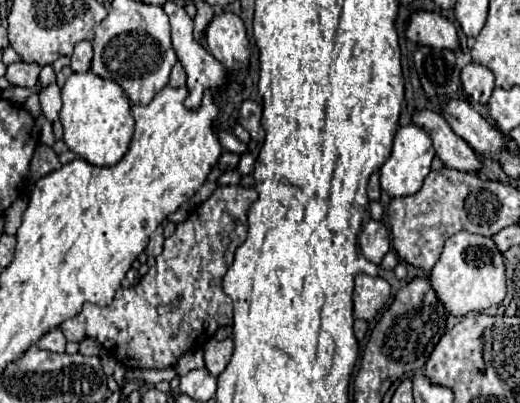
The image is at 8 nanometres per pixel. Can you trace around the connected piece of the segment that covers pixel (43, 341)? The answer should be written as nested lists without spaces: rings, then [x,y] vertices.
[[[53,329],[49,331],[47,335],[43,335],[39,341],[37,341],[37,347],[39,349],[45,349],[45,351],[55,351],[55,353],[63,353],[65,351],[65,335],[61,333],[61,329]]]

